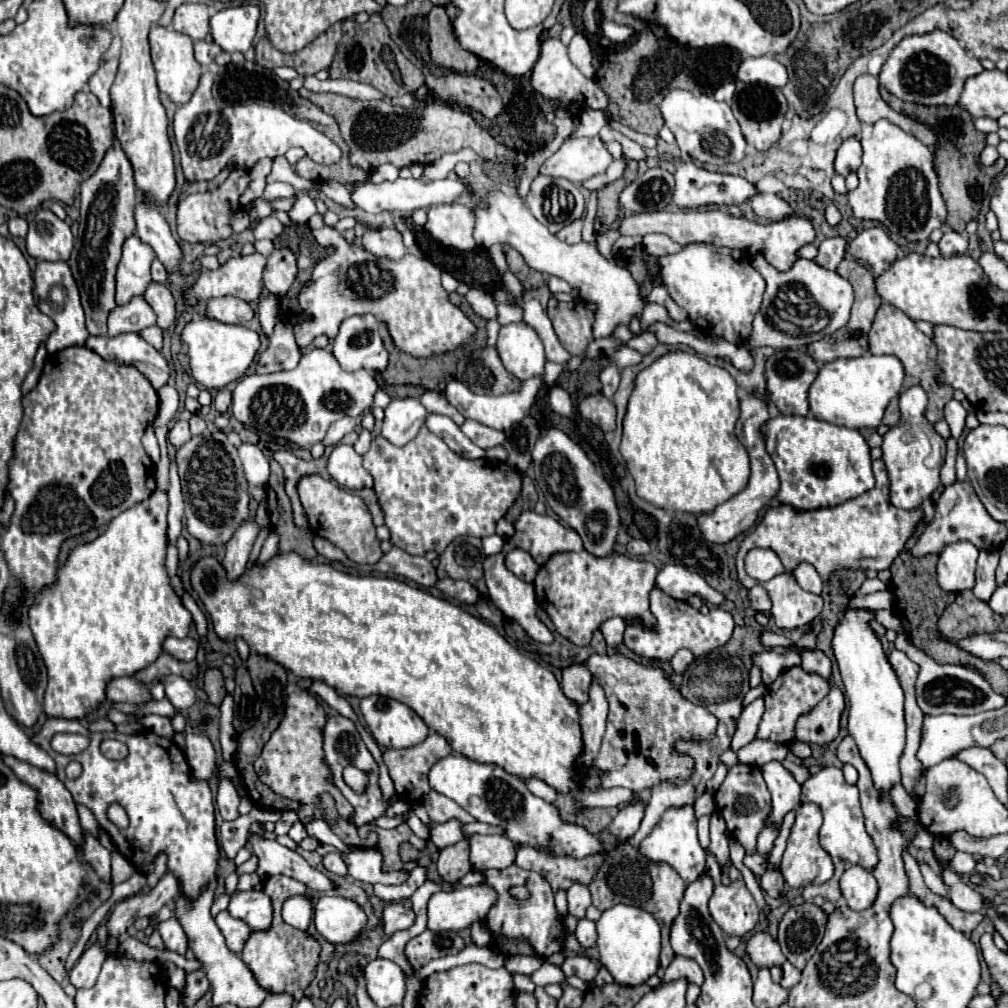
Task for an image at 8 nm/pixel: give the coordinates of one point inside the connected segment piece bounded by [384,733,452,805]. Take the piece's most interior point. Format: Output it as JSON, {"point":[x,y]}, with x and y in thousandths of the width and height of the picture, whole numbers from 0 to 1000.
{"point":[405,762]}

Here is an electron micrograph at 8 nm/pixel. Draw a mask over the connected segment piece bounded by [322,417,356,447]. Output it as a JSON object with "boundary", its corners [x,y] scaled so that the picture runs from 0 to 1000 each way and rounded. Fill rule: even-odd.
{"boundary":[[[339,414],[339,416],[335,416],[333,420],[329,420],[327,422],[327,426],[325,426],[325,430],[323,430],[323,436],[319,438],[321,441],[335,441],[337,438],[339,438],[339,434],[341,432],[345,432],[347,428],[351,428],[351,416],[349,414]]]}

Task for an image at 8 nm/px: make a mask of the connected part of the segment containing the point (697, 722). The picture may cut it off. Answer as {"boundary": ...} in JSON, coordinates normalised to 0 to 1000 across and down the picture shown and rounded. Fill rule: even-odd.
{"boundary":[[[589,648],[583,654],[585,668],[593,672],[605,697],[601,727],[591,759],[603,765],[597,781],[623,781],[629,785],[647,783],[655,777],[679,779],[688,767],[688,753],[671,745],[673,735],[696,737],[710,731],[712,713],[696,699],[688,699],[669,682],[665,668],[657,662],[631,658],[617,648]]]}

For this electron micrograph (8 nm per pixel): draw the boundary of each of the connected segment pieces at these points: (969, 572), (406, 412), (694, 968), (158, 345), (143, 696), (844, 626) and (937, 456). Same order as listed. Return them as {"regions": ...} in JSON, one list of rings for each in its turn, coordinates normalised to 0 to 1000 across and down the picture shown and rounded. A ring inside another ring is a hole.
{"regions":[[[[950,537],[940,541],[933,549],[931,557],[931,580],[937,586],[956,586],[966,582],[970,545],[962,537]]],[[[409,394],[389,396],[381,410],[383,412],[377,432],[393,443],[401,443],[403,439],[407,439],[415,432],[415,426],[421,422],[425,412],[417,396]]],[[[671,949],[663,961],[659,963],[659,969],[657,969],[657,975],[651,977],[649,981],[655,981],[657,977],[661,975],[669,975],[673,971],[681,971],[683,975],[690,975],[694,977],[696,975],[696,961],[687,953],[687,951],[677,951],[677,949]]],[[[147,324],[145,328],[139,328],[139,332],[153,344],[153,346],[161,346],[161,326],[159,324]]],[[[113,672],[105,680],[105,691],[119,697],[143,697],[149,695],[149,686],[143,678],[131,672]]],[[[837,604],[827,624],[825,646],[837,676],[837,689],[843,695],[841,725],[847,731],[855,753],[859,755],[869,781],[881,793],[881,783],[893,775],[891,753],[899,737],[897,686],[875,644],[875,638],[863,618],[869,614],[865,604]]],[[[903,384],[901,388],[897,388],[893,392],[895,420],[887,422],[877,432],[877,439],[875,439],[875,457],[879,459],[881,473],[883,473],[883,497],[895,505],[913,503],[915,495],[923,493],[925,487],[933,481],[933,463],[938,453],[938,438],[917,416],[915,406],[919,400],[921,400],[921,396],[919,396],[919,390],[915,388],[915,384]],[[913,428],[917,428],[923,438],[923,449],[917,453],[915,453]]]]}

